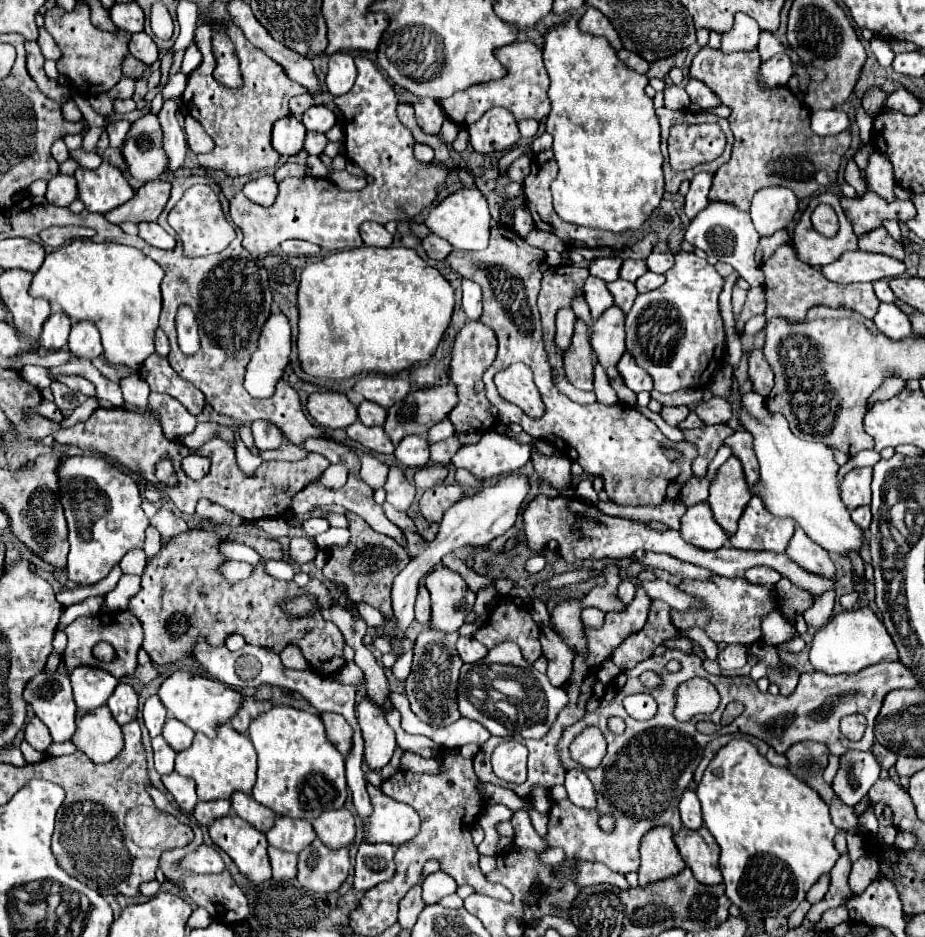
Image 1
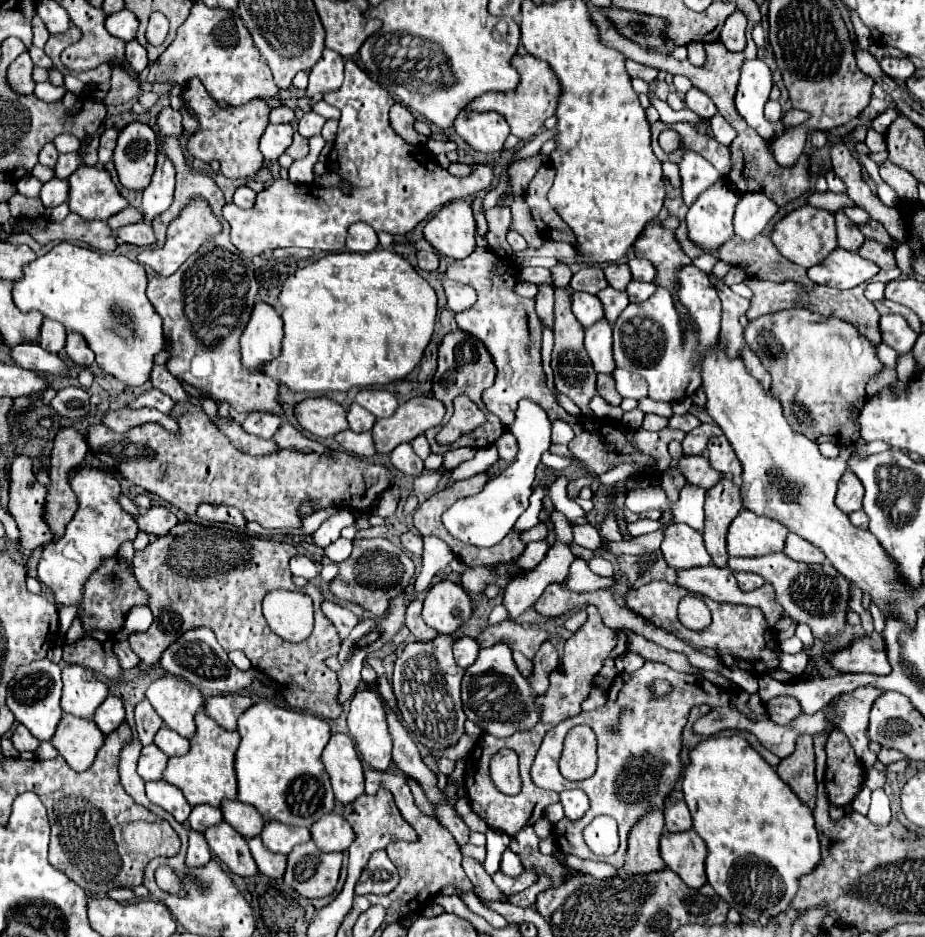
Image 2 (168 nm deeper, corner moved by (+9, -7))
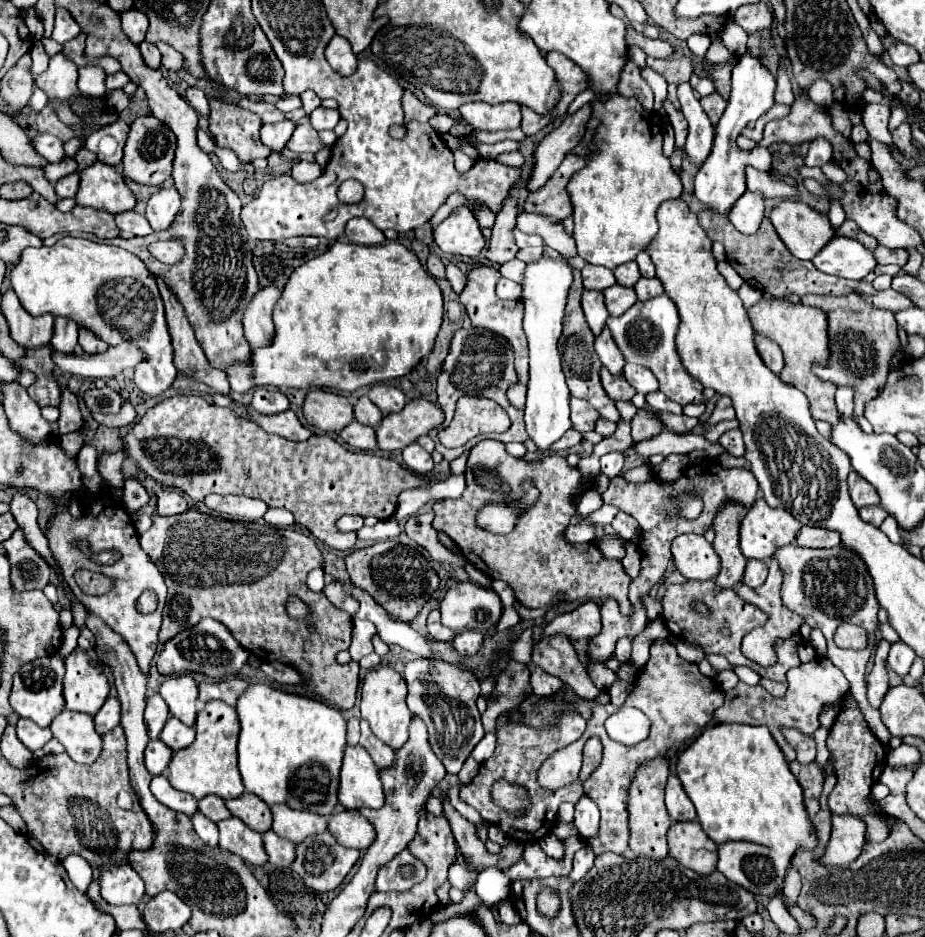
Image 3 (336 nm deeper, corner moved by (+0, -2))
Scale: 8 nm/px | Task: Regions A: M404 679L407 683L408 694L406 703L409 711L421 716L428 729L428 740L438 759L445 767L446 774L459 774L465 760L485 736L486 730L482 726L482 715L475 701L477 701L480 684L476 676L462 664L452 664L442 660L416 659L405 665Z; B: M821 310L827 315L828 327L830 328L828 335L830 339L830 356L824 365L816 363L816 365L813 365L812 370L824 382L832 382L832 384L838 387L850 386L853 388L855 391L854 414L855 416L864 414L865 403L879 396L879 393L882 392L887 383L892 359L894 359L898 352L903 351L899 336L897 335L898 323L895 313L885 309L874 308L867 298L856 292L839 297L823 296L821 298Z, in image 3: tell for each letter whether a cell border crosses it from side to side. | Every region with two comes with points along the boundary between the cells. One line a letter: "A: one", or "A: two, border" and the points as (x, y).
A: one
B: one

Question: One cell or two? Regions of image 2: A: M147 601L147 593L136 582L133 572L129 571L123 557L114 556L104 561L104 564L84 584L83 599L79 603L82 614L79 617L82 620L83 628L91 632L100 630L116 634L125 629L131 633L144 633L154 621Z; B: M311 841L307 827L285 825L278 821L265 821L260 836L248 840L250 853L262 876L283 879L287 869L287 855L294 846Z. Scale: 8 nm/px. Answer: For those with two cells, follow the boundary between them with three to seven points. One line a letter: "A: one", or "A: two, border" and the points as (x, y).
A: two, border (146, 606), (142, 604), (135, 605), (123, 620), (123, 628)
B: two, border (260, 836), (261, 842), (268, 849), (286, 856)

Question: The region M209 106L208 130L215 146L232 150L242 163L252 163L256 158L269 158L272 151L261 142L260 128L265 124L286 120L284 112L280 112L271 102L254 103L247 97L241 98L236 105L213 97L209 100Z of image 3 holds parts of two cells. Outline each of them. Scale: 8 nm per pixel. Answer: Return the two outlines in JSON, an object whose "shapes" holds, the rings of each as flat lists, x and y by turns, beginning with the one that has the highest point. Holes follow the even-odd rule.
{"shapes":[[[215,97,209,106,208,130,215,146,232,150,242,163,269,158,272,151,260,140,259,116]],[[243,97,236,105,259,116,262,125,274,124,286,120,285,113,280,112,280,110,275,108,276,106,274,106,273,103,271,104,271,102,262,101,260,103,254,103,247,97]]]}

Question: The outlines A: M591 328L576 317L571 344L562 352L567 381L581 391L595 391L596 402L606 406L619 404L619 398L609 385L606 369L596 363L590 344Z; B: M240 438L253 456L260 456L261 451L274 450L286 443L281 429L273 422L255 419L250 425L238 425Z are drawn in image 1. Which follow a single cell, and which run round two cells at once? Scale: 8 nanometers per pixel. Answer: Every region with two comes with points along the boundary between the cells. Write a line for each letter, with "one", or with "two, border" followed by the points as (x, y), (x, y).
A: two, border (596, 363), (593, 366), (594, 390)
B: two, border (251, 425), (251, 435), (254, 439), (254, 444), (260, 451)

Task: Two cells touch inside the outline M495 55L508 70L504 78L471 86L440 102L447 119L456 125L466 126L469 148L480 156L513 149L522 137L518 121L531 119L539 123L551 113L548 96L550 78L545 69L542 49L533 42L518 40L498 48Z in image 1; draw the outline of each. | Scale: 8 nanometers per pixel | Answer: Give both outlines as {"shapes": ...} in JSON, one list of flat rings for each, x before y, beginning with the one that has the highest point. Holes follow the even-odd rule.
{"shapes":[[[515,41,502,46,495,51,501,65,508,70,504,78,484,82,470,89,462,90,453,96,441,101,441,108,445,111,447,119,456,125,470,126,472,122,481,119,481,116,493,107,502,107,510,110,516,120,536,120,537,123,549,117,551,113,551,100,548,96,550,78,545,69,542,49,530,41]],[[502,107,490,108,480,120,472,122,466,129,469,148,480,156,486,156,489,152,509,151,522,137,518,120,510,110]]]}

